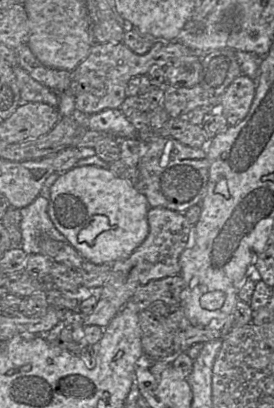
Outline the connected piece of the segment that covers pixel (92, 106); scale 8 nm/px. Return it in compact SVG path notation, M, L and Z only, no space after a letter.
M170 41L156 42L148 53L138 55L123 42L94 44L87 58L71 72L69 92L73 96L75 108L86 114L94 114L105 109L120 108L126 97L126 88L131 78L143 76L154 67L178 64L179 59L195 55L185 45Z

